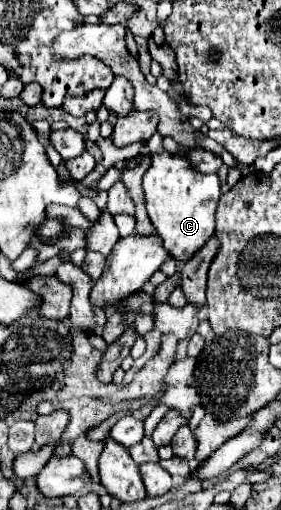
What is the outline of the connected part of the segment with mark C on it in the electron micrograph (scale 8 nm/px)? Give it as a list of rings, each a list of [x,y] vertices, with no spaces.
[[[154,151],[150,169],[144,175],[144,195],[146,195],[146,209],[148,209],[150,221],[152,221],[154,229],[158,231],[158,235],[162,237],[164,247],[170,251],[170,255],[178,263],[186,263],[214,233],[214,211],[216,211],[218,197],[220,197],[218,175],[216,173],[206,175],[206,173],[196,171],[196,167],[192,167],[192,161],[186,155]]]

